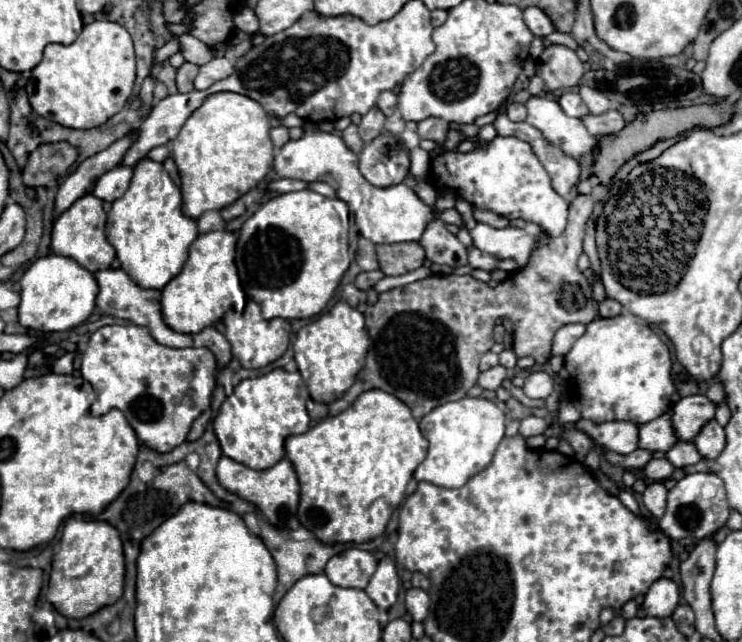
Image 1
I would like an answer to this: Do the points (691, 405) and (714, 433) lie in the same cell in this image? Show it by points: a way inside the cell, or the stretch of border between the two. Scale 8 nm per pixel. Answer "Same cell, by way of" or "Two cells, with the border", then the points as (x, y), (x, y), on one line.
Two cells, with the border (693, 441), (702, 429), (702, 426), (711, 419), (714, 419)

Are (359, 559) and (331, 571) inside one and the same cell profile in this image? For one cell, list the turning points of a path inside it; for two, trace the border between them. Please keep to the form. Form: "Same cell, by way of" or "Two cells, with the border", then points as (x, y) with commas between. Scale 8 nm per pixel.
Same cell, by way of (347, 565)

